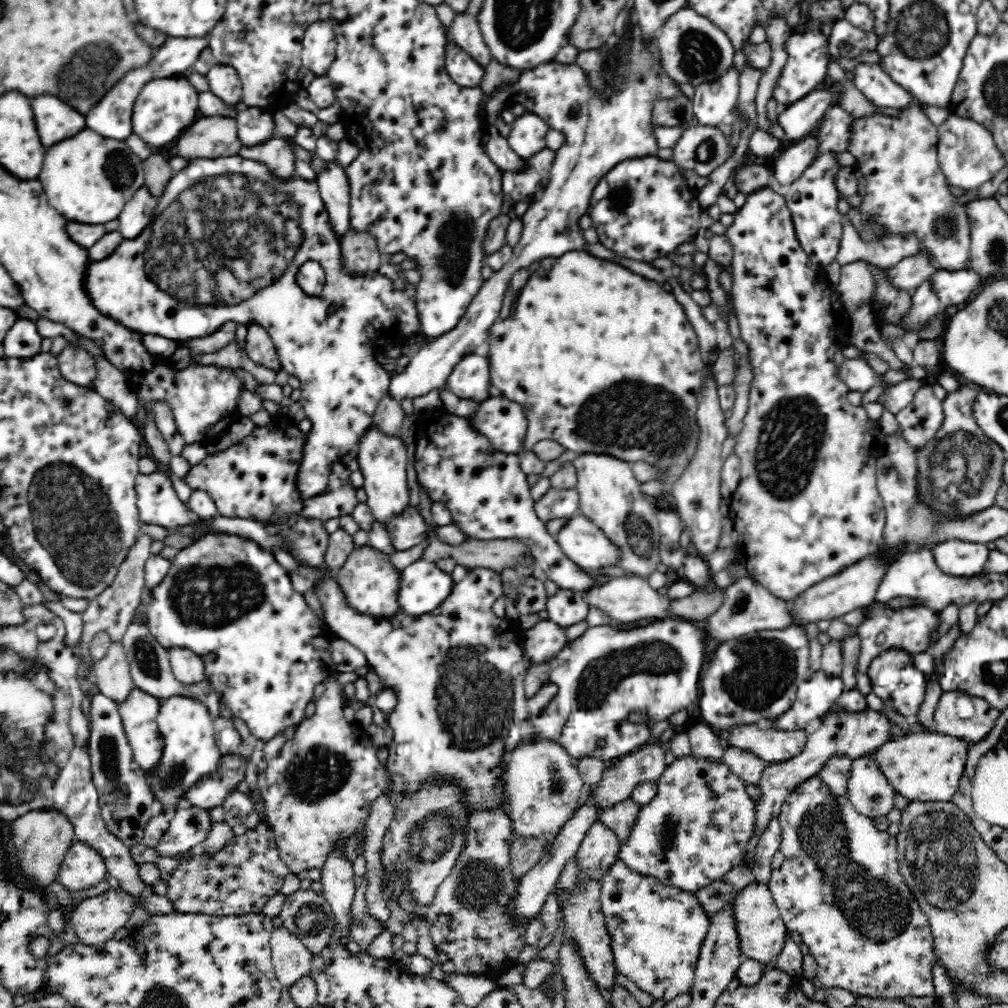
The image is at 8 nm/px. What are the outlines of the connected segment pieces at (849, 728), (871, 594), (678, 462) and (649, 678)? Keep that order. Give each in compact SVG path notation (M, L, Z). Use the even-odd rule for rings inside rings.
M833 707L828 714L809 731L808 741L804 750L790 760L776 762L764 761L764 770L756 786L760 789L760 797L755 802L754 808L754 836L748 840L744 854L742 854L742 864L746 868L752 868L755 862L755 848L759 843L760 835L770 824L774 817L778 817L781 806L785 801L791 799L793 791L809 778L816 777L822 770L823 764L827 763L832 756L844 756L853 759L861 756L873 754L885 742L888 742L890 722L880 711L868 708L862 712L846 712L840 707Z
M881 545L876 552L872 552L862 560L850 566L846 566L844 570L840 570L834 576L828 576L819 583L814 584L810 588L806 588L802 594L794 596L788 603L788 613L790 613L790 625L798 625L801 627L810 623L817 623L820 620L838 619L856 608L872 605L875 602L875 594L877 593L879 584L888 572L890 565L895 563L900 556L910 551L922 550L925 546L898 546L898 550L891 552L885 550Z
M572 251L560 256L542 260L540 270L544 270L544 276L532 274L528 282L523 286L520 298L517 298L516 310L508 316L507 320L498 320L489 332L489 338L485 344L488 350L486 356L491 372L491 386L501 390L502 395L508 400L522 405L524 417L526 417L526 434L522 451L517 453L519 459L531 455L531 448L544 439L561 443L567 450L580 453L603 453L614 456L624 461L644 461L656 467L658 478L648 480L642 486L642 492L653 500L669 495L675 482L683 475L685 468L694 461L698 452L700 425L697 421L697 408L699 405L699 393L703 380L703 356L699 338L690 323L690 319L684 313L684 306L674 296L672 290L660 282L644 278L624 266L618 266L608 260L594 258L586 251Z
M675 617L633 625L612 623L588 627L582 636L566 642L558 654L547 658L545 662L529 662L524 682L528 699L536 696L549 683L556 685L558 692L550 703L538 712L536 718L523 724L516 724L504 742L504 752L500 756L500 772L496 776L504 813L508 815L510 808L510 797L506 793L505 770L511 752L518 749L520 743L552 741L560 745L570 757L577 759L582 756L594 756L605 761L613 761L628 755L646 745L652 737L651 729L655 723L670 719L682 708L688 708L692 702L699 700L698 682L704 664L704 652L706 652L706 633L702 631L700 624ZM633 713L645 715L648 720L641 724L627 721L627 715Z

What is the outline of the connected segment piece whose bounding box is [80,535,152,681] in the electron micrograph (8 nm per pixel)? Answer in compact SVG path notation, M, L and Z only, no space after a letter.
M140 535L136 542L132 544L124 562L118 566L118 574L112 584L107 586L89 601L87 608L82 613L84 630L82 631L80 651L84 656L84 661L92 668L92 679L94 681L93 666L89 656L88 642L100 631L106 631L110 635L110 642L118 642L124 636L127 626L134 622L136 608L141 608L142 588L144 587L144 564L150 558L150 544L152 539L148 535Z

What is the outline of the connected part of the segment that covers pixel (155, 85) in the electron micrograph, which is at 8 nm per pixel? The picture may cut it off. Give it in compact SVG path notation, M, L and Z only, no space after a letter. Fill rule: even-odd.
M182 76L151 80L142 87L138 100L134 104L132 113L134 134L138 134L151 146L164 146L167 142L176 140L180 132L196 120L200 92L194 90L187 77L184 77L186 80L180 78Z

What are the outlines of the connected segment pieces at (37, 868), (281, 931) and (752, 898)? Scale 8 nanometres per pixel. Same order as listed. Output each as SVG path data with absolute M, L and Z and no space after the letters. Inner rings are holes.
M30 811L17 818L10 826L12 844L18 855L18 872L24 878L36 880L40 886L46 888L57 880L60 865L63 863L67 850L72 843L78 841L73 824L64 813L57 811Z
M275 927L270 946L275 973L284 988L292 986L296 979L308 975L313 952L302 945L286 927Z
M756 880L747 884L735 896L733 913L740 936L739 945L743 958L754 959L762 964L774 962L782 952L790 931L781 917L779 906L776 904L769 886Z

